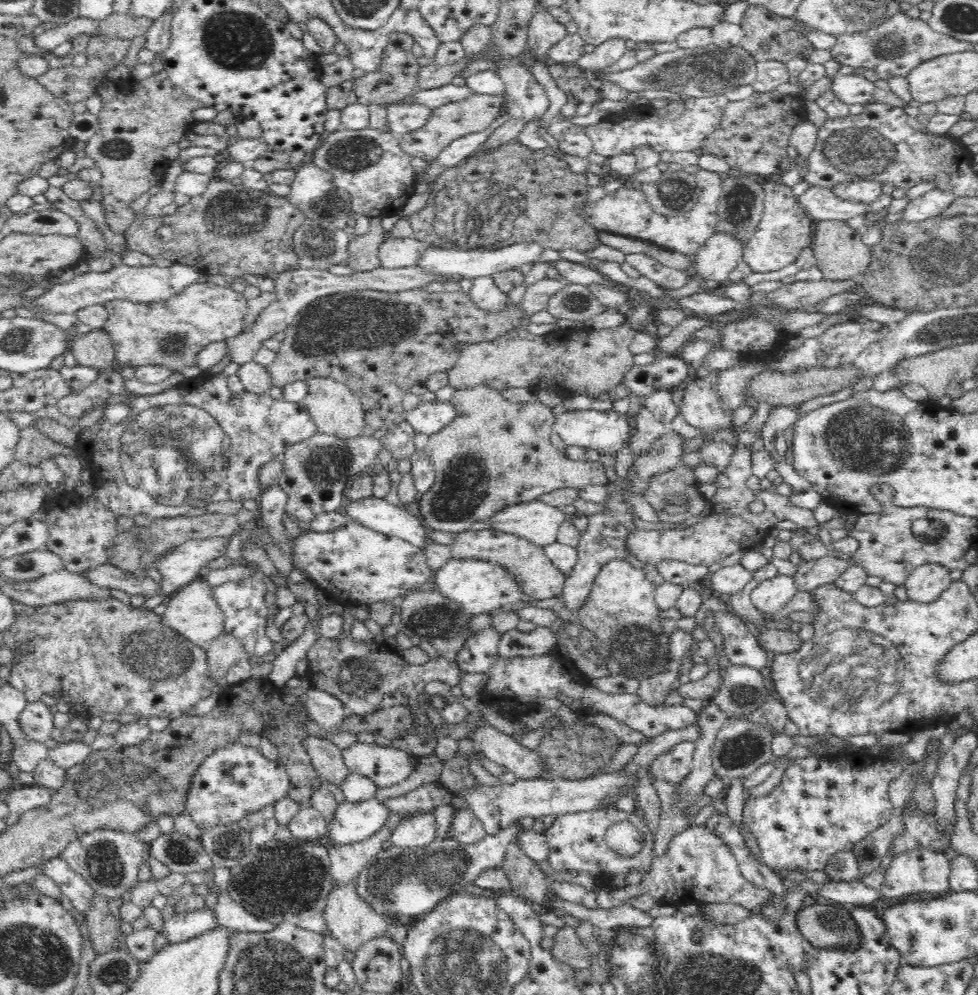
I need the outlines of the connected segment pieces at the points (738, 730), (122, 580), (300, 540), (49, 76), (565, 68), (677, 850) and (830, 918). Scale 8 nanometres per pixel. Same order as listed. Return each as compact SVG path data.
M729 718L726 724L717 734L714 745L711 748L712 766L715 774L725 781L734 777L746 778L756 772L760 766L776 761L771 749L772 731L760 725L752 725L744 719Z
M109 563L99 564L91 569L81 572L81 575L92 584L104 589L118 589L133 596L142 594L145 598L151 597L159 591L159 584L156 584L150 577L133 578L127 572L121 572Z
M349 518L344 528L334 530L334 532L314 532L304 528L302 536L291 537L290 543L294 547L294 562L302 565L310 573L310 577L316 581L316 585L324 590L326 595L344 604L392 601L395 597L404 596L408 590L422 587L433 576L433 571L426 564L421 547L396 535L382 534L364 528Z
M92 36L89 38L86 48L86 64L76 67L70 63L60 67L50 68L44 71L37 79L37 83L42 85L52 96L61 98L64 102L73 105L74 102L84 102L90 96L96 96L99 85L108 81L106 74L117 64L124 60L131 41L121 38L108 38L107 36Z
M547 62L547 69L552 80L567 94L567 100L572 104L588 102L594 106L602 100L604 95L590 84L588 71L575 63Z
M705 825L688 828L672 838L664 854L655 856L650 870L638 885L639 894L647 894L658 903L679 907L682 904L732 903L758 911L771 901L770 894L746 880L729 846Z
M839 904L806 906L796 916L800 933L819 949L860 949L863 933L849 907Z

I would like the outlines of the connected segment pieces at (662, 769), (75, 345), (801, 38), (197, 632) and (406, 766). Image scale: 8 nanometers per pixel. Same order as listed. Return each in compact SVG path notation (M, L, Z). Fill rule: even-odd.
M683 741L656 755L647 766L651 780L679 783L690 771L695 753L694 741Z
M93 329L88 334L79 334L70 343L78 364L95 367L98 370L117 366L114 341L103 329Z
M760 4L748 7L740 25L743 28L743 37L739 45L754 55L757 61L777 60L787 63L795 57L806 59L804 56L812 54L815 49L805 37L806 23L795 17L778 16Z
M205 580L190 581L166 600L166 609L162 616L164 625L178 631L190 642L204 647L213 638L220 636L225 627L225 614L218 606L213 595L213 586Z
M358 742L343 750L343 761L351 772L367 776L379 788L402 782L417 765L417 758L402 749Z

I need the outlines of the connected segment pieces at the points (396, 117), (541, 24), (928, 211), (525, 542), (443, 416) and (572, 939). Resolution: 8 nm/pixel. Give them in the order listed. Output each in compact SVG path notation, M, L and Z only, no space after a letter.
M398 102L386 107L389 132L394 139L400 139L406 132L424 126L431 111L425 106L410 102Z
M539 8L530 19L527 29L527 46L538 61L545 61L548 50L568 34L562 23L556 21L546 10Z
M938 188L914 198L909 202L904 210L902 220L907 222L924 222L928 218L934 218L942 214L942 212L951 206L956 200L957 195L952 192L945 192Z
M498 529L465 530L454 533L454 540L451 543L452 559L473 558L483 560L489 564L501 566L511 580L517 584L521 594L526 594L536 600L548 600L561 596L566 576L562 570L547 557L543 547L533 543L524 537L516 536Z
M422 400L415 408L407 411L406 421L414 427L415 432L430 436L448 426L456 416L458 409L451 401Z
M565 924L559 928L554 941L551 951L556 961L570 963L577 970L592 966L594 954L582 942L582 938L576 932L576 927Z

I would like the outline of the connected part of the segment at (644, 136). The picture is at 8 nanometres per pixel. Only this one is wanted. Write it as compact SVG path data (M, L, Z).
M718 93L704 97L686 97L680 101L669 101L664 108L652 109L647 107L643 109L641 106L637 106L624 112L608 113L597 124L584 127L584 131L593 140L593 149L596 154L601 154L606 158L630 154L642 146L649 146L658 154L663 152L692 152L700 149L704 140L720 126L728 101L725 93Z

